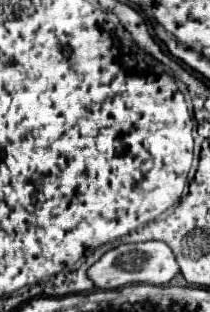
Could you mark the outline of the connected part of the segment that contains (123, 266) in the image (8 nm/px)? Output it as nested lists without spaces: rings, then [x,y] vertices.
[[[145,241],[119,245],[117,249],[107,251],[91,269],[89,277],[93,279],[97,289],[117,289],[131,283],[151,283],[151,285],[167,285],[179,273],[179,265],[175,261],[173,251],[163,241]]]

